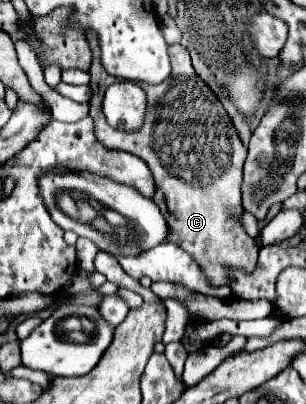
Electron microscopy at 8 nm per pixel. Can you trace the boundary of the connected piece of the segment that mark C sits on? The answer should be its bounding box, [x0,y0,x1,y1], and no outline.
[87,31,259,287]

